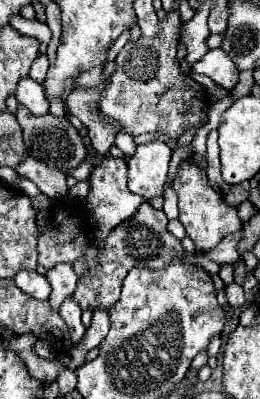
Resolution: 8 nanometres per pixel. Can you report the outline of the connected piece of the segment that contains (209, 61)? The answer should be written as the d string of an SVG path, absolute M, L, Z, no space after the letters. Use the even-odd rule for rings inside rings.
M210 49L200 61L194 63L194 71L198 75L206 75L206 77L214 79L226 91L232 91L236 87L236 83L238 83L236 65L220 49Z

